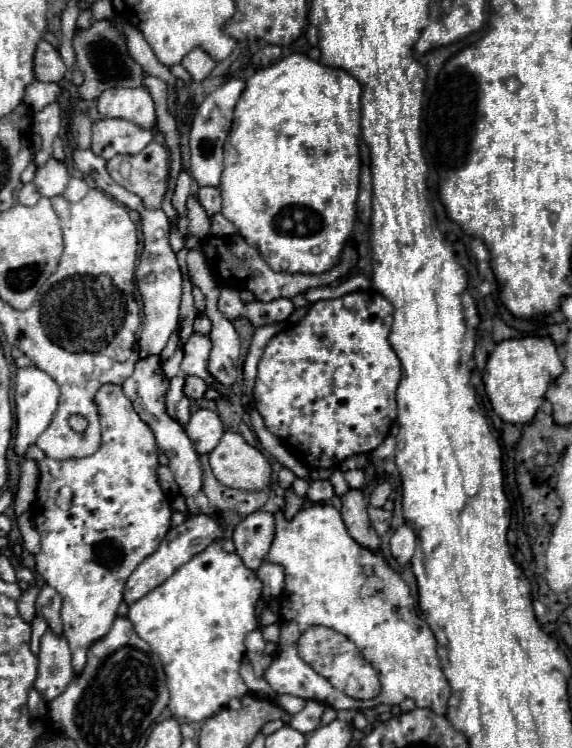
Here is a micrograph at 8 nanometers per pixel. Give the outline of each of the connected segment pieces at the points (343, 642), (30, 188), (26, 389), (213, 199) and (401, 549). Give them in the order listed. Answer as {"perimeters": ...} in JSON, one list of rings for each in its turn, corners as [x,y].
{"perimeters":[[[[315,626],[309,628],[301,638],[299,638],[299,648],[303,648],[303,660],[313,668],[321,670],[321,676],[327,678],[337,690],[345,692],[351,698],[357,700],[369,700],[379,694],[379,678],[377,672],[369,662],[363,660],[361,652],[353,642],[349,642],[343,634],[325,628],[325,626]]],[[[33,182],[23,184],[23,188],[21,188],[19,194],[17,194],[17,202],[23,204],[23,206],[33,206],[33,204],[37,204],[39,198],[41,198],[41,194],[37,192],[37,188],[35,188]]],[[[37,366],[19,368],[15,376],[15,402],[17,402],[17,438],[15,438],[15,452],[19,456],[25,454],[25,450],[35,444],[39,434],[49,426],[53,412],[57,410],[59,400],[59,388],[57,382]]],[[[201,186],[197,192],[197,198],[201,202],[201,206],[205,208],[205,212],[209,216],[217,214],[221,210],[221,192],[215,186]]],[[[401,524],[391,536],[391,554],[393,554],[393,558],[399,564],[407,564],[411,560],[413,552],[415,552],[415,542],[417,542],[415,532],[409,526]]]]}

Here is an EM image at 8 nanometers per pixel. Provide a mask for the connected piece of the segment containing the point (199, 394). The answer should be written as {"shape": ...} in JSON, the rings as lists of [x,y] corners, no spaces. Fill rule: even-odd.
{"shape":[[[185,376],[185,394],[191,398],[191,400],[201,400],[205,396],[205,390],[209,388],[205,384],[205,380],[197,378],[197,376]]]}

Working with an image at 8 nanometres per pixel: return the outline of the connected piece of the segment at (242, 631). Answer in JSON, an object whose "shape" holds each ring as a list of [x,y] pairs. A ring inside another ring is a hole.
{"shape":[[[213,542],[177,568],[161,586],[129,606],[127,616],[135,632],[161,658],[173,716],[203,722],[225,708],[231,698],[243,698],[249,692],[239,668],[245,636],[257,628],[255,602],[261,588],[261,580],[245,568],[237,554],[229,554],[219,542]]]}

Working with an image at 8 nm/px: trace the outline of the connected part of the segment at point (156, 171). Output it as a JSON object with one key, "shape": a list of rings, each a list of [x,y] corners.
{"shape":[[[151,142],[135,156],[115,156],[107,162],[111,178],[137,194],[147,208],[161,208],[169,178],[169,152],[165,146]]]}

